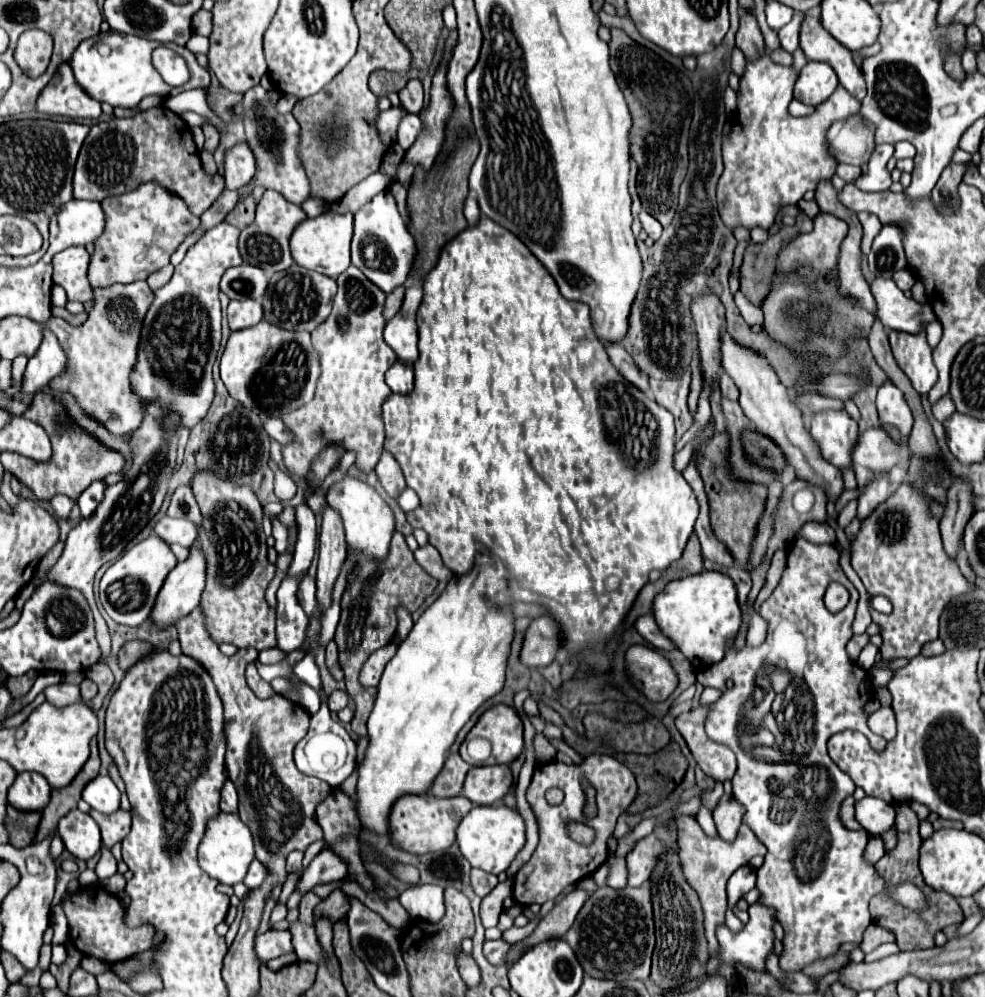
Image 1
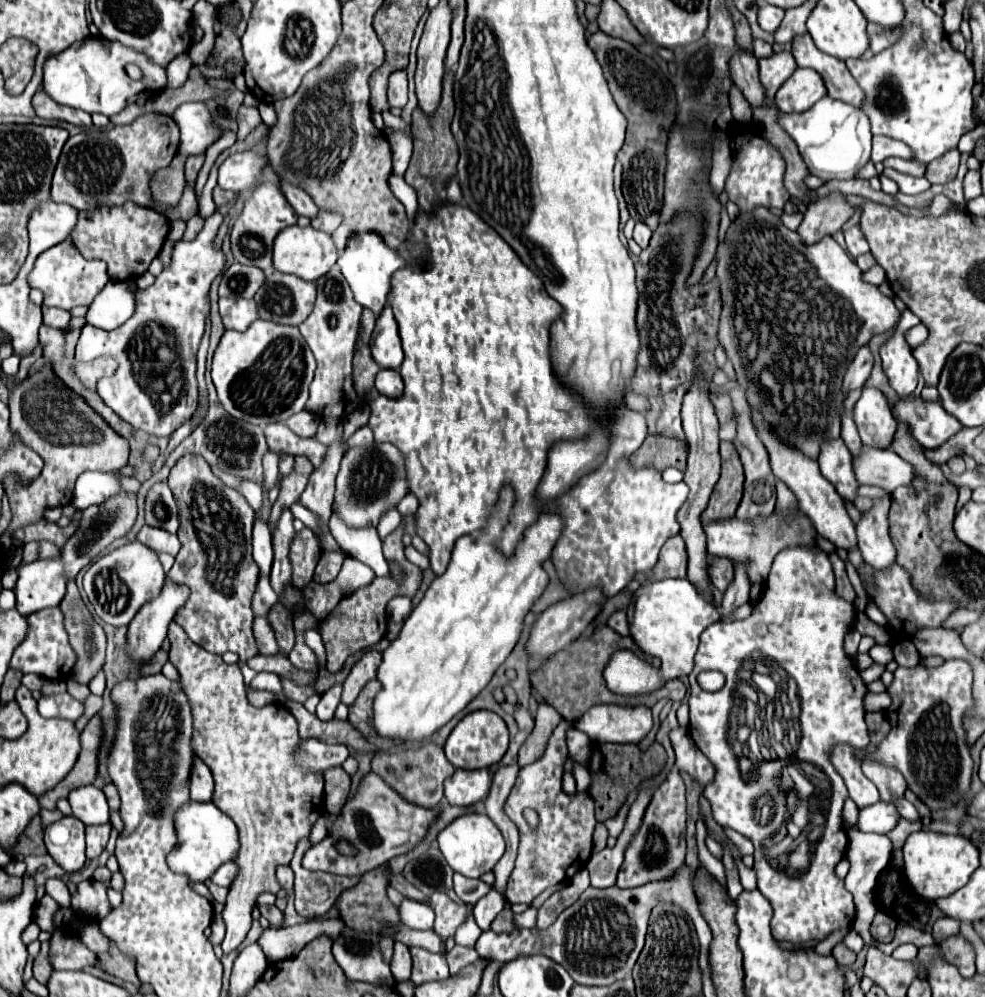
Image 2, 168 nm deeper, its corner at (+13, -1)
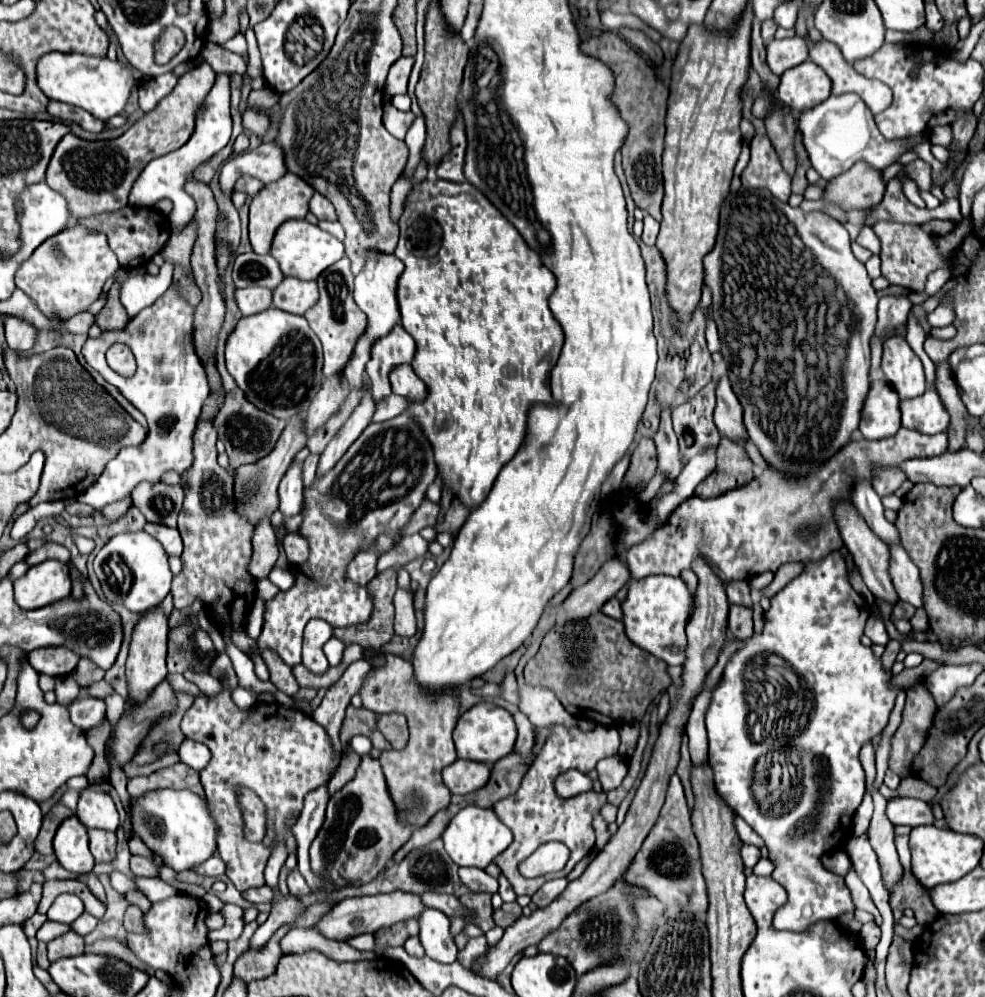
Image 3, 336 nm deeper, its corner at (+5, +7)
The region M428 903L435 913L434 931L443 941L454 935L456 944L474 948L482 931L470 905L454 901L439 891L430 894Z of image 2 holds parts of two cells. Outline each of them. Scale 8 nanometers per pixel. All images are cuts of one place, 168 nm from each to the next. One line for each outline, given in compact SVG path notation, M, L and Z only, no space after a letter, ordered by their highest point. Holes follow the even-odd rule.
M433 892L428 897L428 903L432 906L435 919L434 931L442 940L455 935L460 924L467 919L471 906L459 901L450 899L450 896L443 892Z
M470 910L467 919L463 921L463 924L460 924L454 935L455 942L462 946L474 948L481 933L481 928L477 925L474 914Z

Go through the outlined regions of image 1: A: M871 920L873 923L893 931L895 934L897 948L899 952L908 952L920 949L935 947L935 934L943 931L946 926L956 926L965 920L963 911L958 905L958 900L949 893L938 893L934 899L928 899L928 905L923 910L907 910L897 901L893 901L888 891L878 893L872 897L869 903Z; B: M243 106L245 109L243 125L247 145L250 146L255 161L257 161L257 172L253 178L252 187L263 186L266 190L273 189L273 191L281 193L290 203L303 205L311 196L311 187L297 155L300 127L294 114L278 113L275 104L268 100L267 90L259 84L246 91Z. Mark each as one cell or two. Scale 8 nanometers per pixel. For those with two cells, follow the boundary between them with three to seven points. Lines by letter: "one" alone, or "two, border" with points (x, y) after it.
A: one
B: one

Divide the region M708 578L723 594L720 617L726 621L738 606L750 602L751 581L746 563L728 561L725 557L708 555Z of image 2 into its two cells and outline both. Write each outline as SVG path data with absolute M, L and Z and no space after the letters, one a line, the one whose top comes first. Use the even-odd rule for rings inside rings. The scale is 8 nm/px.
M708 555L708 578L713 585L724 593L734 578L733 562L725 557Z
M733 562L734 578L727 586L723 594L723 602L720 606L720 617L726 621L738 606L750 602L749 594L751 590L751 581L748 579L748 568L746 563Z

